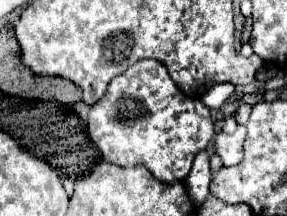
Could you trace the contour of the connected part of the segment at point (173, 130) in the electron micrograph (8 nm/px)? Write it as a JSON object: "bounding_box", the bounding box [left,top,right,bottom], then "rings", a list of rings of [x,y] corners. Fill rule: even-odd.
{"bounding_box":[88,59,214,183],"rings":[[[142,59],[134,63],[126,73],[114,77],[108,85],[106,95],[92,105],[88,113],[88,135],[100,149],[104,161],[122,167],[142,163],[150,169],[150,173],[156,179],[164,183],[174,183],[188,177],[196,153],[206,149],[208,141],[214,135],[214,123],[212,123],[210,109],[200,99],[184,95],[170,79],[162,63],[154,59]]]}

